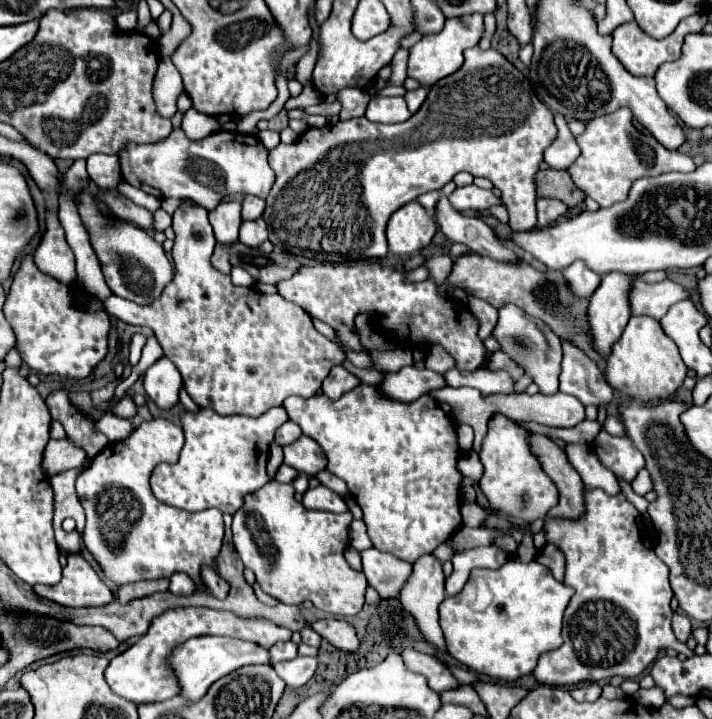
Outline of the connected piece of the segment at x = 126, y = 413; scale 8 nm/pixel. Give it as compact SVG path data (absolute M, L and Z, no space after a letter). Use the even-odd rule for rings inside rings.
M124 396L114 408L112 408L112 414L120 416L120 418L130 418L136 414L136 404L132 402L130 396Z

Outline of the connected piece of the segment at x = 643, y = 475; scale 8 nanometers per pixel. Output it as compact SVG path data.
M646 468L638 470L636 478L632 480L632 488L634 488L634 492L636 492L636 494L640 494L640 496L644 496L644 494L652 492L652 478L650 478L650 472L648 472Z

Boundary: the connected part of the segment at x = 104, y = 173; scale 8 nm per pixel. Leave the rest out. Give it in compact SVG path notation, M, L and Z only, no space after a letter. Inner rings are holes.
M92 154L88 160L88 174L92 182L98 186L98 190L108 192L118 186L122 180L120 172L120 158L118 156L106 156L106 154Z

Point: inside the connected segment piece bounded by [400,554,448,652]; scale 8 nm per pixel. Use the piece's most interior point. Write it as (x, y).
(421, 597)

